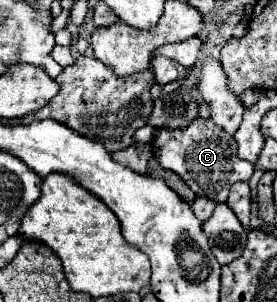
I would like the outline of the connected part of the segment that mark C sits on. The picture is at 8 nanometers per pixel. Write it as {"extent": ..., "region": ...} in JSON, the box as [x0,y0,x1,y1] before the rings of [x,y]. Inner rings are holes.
{"extent":[153,117,253,203],"region":[[[197,117],[185,129],[157,129],[153,137],[153,153],[163,169],[175,171],[195,195],[205,195],[223,203],[229,189],[237,181],[247,181],[253,175],[253,165],[237,157],[235,139],[221,127],[213,125],[211,119]]]}

